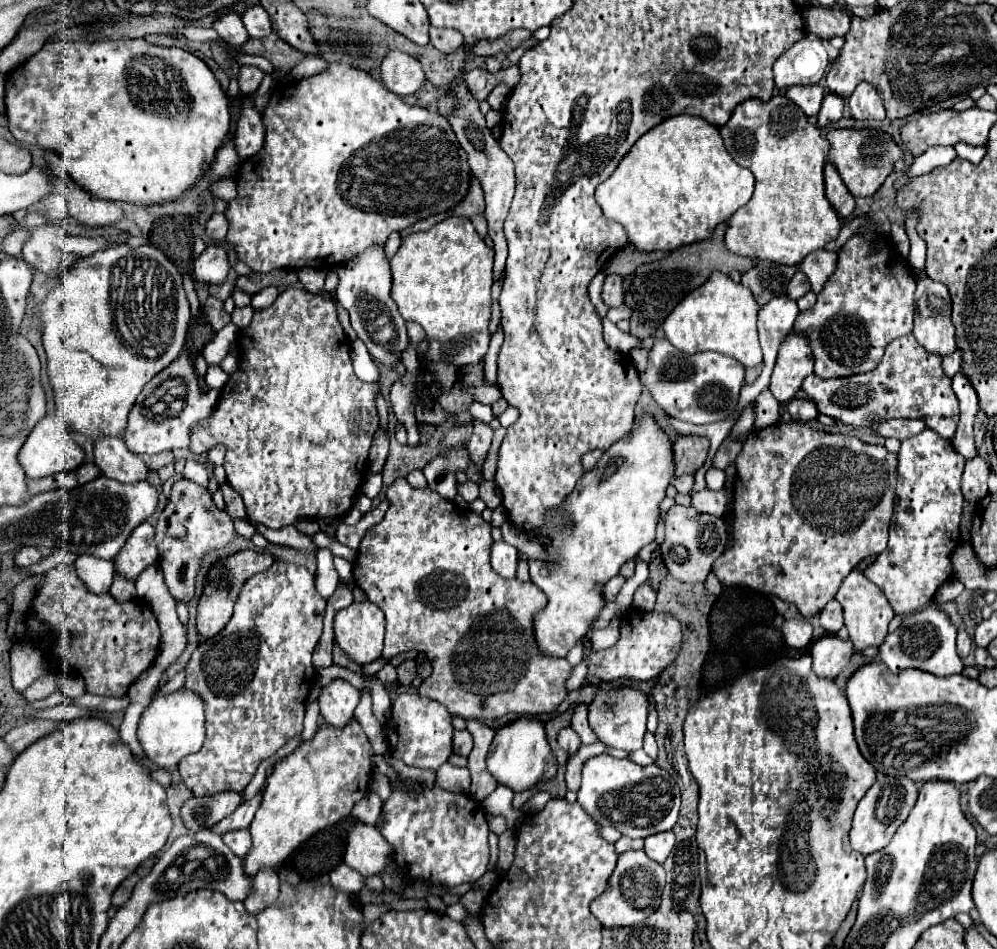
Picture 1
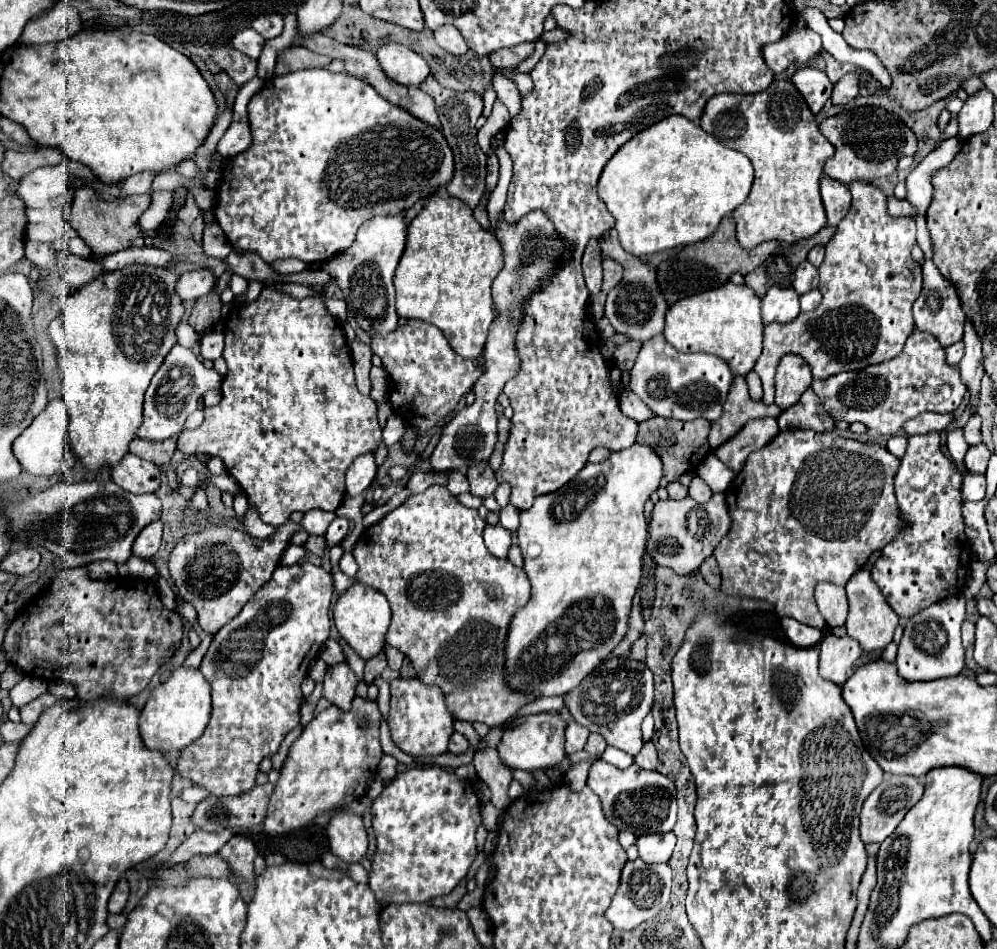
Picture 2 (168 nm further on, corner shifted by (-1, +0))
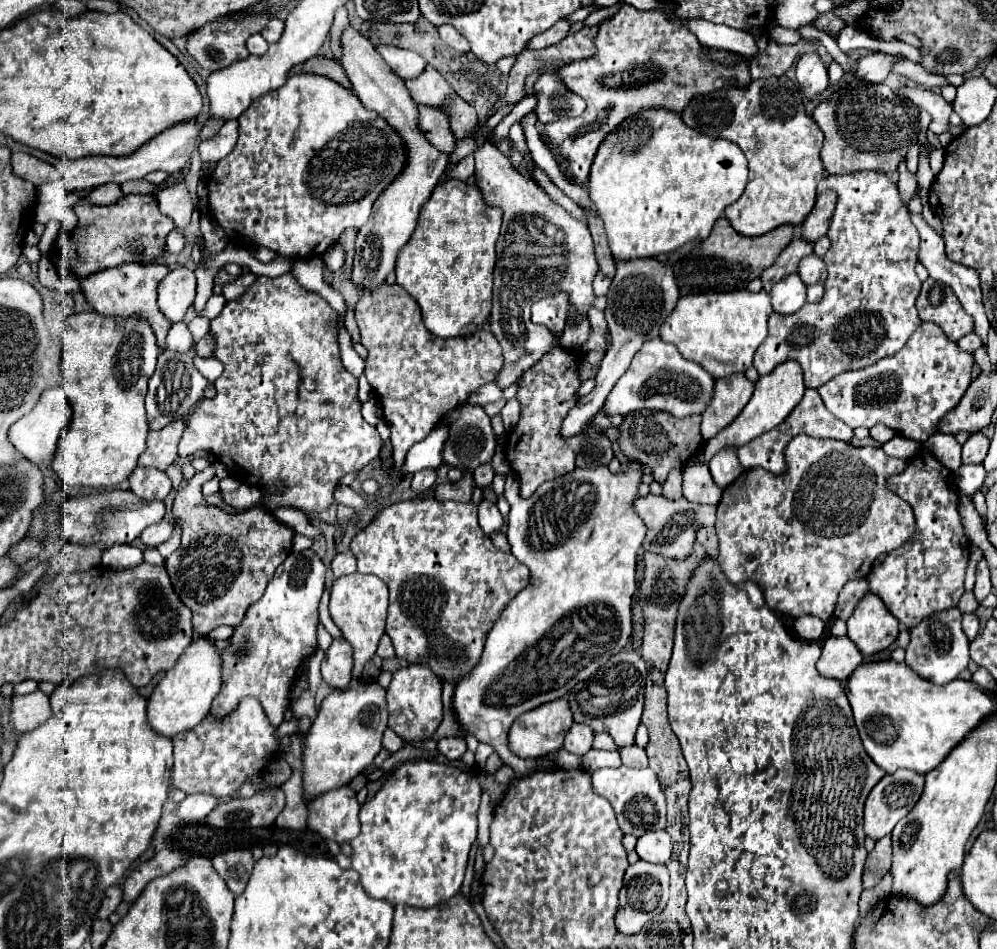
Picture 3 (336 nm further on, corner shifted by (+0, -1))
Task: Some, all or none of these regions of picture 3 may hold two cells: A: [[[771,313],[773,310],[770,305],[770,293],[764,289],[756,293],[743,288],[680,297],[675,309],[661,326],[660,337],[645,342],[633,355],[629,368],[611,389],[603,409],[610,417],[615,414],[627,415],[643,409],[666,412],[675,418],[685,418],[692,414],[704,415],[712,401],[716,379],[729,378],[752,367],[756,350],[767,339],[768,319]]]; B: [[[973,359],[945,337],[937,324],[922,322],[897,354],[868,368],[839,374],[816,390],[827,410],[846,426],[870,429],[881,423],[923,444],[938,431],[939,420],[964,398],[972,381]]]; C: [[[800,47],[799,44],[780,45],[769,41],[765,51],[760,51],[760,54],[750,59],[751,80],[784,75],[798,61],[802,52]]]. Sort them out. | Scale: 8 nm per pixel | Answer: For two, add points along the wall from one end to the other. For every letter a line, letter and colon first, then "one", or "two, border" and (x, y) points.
A: two, border (659, 337), (664, 341), (672, 343), (684, 357), (696, 361), (715, 379)
B: one
C: one

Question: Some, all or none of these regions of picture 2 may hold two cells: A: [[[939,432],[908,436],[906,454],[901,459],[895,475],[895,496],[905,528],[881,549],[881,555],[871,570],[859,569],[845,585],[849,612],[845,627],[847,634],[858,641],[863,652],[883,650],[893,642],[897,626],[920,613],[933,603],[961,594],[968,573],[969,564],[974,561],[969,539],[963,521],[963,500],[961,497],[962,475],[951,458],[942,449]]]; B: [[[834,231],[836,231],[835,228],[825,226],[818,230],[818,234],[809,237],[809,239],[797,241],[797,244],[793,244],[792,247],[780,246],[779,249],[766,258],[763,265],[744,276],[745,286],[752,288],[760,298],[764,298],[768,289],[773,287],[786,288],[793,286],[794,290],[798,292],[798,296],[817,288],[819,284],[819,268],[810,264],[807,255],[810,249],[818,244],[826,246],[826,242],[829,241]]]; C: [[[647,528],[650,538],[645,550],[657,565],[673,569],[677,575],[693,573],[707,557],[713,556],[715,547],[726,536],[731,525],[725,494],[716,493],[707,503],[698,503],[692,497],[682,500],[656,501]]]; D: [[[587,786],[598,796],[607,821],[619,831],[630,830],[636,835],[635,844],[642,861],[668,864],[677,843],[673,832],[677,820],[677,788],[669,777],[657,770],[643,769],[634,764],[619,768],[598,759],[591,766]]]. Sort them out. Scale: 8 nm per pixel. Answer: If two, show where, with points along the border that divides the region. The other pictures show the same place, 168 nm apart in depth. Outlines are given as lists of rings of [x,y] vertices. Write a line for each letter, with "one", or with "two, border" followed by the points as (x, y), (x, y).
A: two, border (871, 570), (871, 579), (885, 598), (887, 604), (901, 619)
B: two, border (806, 260), (794, 270), (793, 285)
C: one
D: two, border (672, 832), (651, 832), (637, 838)

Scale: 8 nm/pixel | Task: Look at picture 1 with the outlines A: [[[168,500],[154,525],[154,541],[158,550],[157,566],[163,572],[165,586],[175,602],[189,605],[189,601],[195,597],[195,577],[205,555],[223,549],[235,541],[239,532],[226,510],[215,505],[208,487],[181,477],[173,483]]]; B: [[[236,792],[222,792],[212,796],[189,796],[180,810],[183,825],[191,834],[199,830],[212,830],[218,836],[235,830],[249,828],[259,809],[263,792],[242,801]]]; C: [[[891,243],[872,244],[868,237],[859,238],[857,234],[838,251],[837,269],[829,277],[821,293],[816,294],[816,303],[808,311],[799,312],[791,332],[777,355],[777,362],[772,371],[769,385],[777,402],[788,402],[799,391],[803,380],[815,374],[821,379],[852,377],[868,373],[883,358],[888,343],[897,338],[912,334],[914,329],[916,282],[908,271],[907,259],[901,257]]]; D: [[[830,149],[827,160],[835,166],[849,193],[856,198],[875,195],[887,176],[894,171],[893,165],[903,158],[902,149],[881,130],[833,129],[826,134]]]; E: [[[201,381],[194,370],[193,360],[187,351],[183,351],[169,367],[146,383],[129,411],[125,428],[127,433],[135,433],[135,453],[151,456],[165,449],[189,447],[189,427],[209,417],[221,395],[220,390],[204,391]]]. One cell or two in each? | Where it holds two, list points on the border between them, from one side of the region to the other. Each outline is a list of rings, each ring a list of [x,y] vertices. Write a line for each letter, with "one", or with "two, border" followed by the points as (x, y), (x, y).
A: one
B: two, border (243, 801), (236, 809), (219, 820), (212, 829)
C: two, border (794, 332), (802, 332), (809, 342), (809, 346), (812, 349), (814, 373)
D: one
E: one

